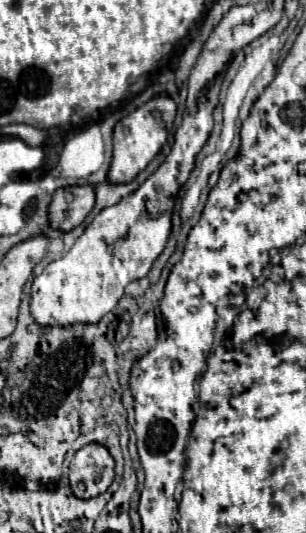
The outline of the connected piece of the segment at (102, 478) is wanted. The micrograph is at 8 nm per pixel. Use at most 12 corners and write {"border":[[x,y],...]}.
{"border":[[86,444],[70,462],[76,498],[94,498],[114,480],[114,460]]}

